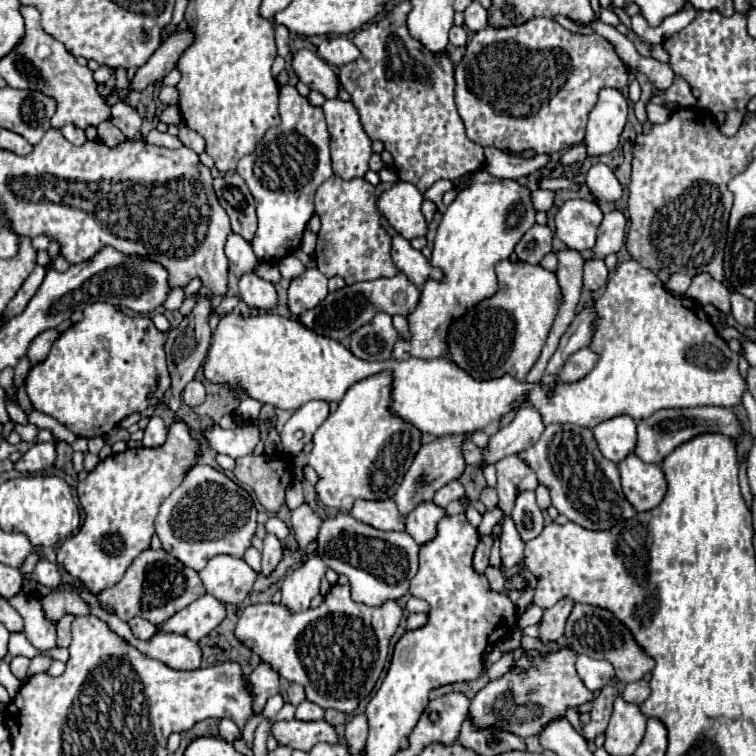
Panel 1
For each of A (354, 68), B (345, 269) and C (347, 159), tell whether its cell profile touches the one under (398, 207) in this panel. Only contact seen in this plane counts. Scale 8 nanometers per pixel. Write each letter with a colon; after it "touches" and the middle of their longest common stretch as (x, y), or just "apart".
A: touches (412, 184)
B: touches (377, 208)
C: apart

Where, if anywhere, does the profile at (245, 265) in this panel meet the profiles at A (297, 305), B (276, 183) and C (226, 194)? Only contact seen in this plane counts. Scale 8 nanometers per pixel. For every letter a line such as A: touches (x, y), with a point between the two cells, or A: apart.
A: apart
B: touches (253, 252)
C: touches (241, 236)

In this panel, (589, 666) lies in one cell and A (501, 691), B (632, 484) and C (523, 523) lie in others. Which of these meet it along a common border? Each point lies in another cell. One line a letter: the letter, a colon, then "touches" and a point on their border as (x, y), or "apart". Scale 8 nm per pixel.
A: touches (580, 677)
B: apart
C: apart

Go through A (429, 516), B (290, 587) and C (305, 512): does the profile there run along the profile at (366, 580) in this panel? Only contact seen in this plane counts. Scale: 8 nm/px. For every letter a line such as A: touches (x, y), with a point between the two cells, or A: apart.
A: touches (412, 537)
B: touches (323, 561)
C: touches (320, 529)

